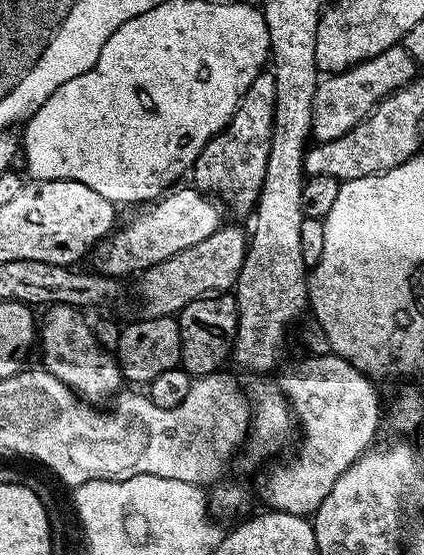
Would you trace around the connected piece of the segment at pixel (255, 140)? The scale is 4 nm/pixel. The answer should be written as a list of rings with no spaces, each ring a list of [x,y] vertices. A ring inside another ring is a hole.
[[[264,69],[245,89],[233,117],[223,131],[201,149],[193,168],[194,186],[208,197],[214,197],[235,215],[250,216],[265,181],[265,165],[269,165],[269,145],[273,133],[273,113],[277,101],[274,70]],[[227,206],[227,207],[226,207]]]

